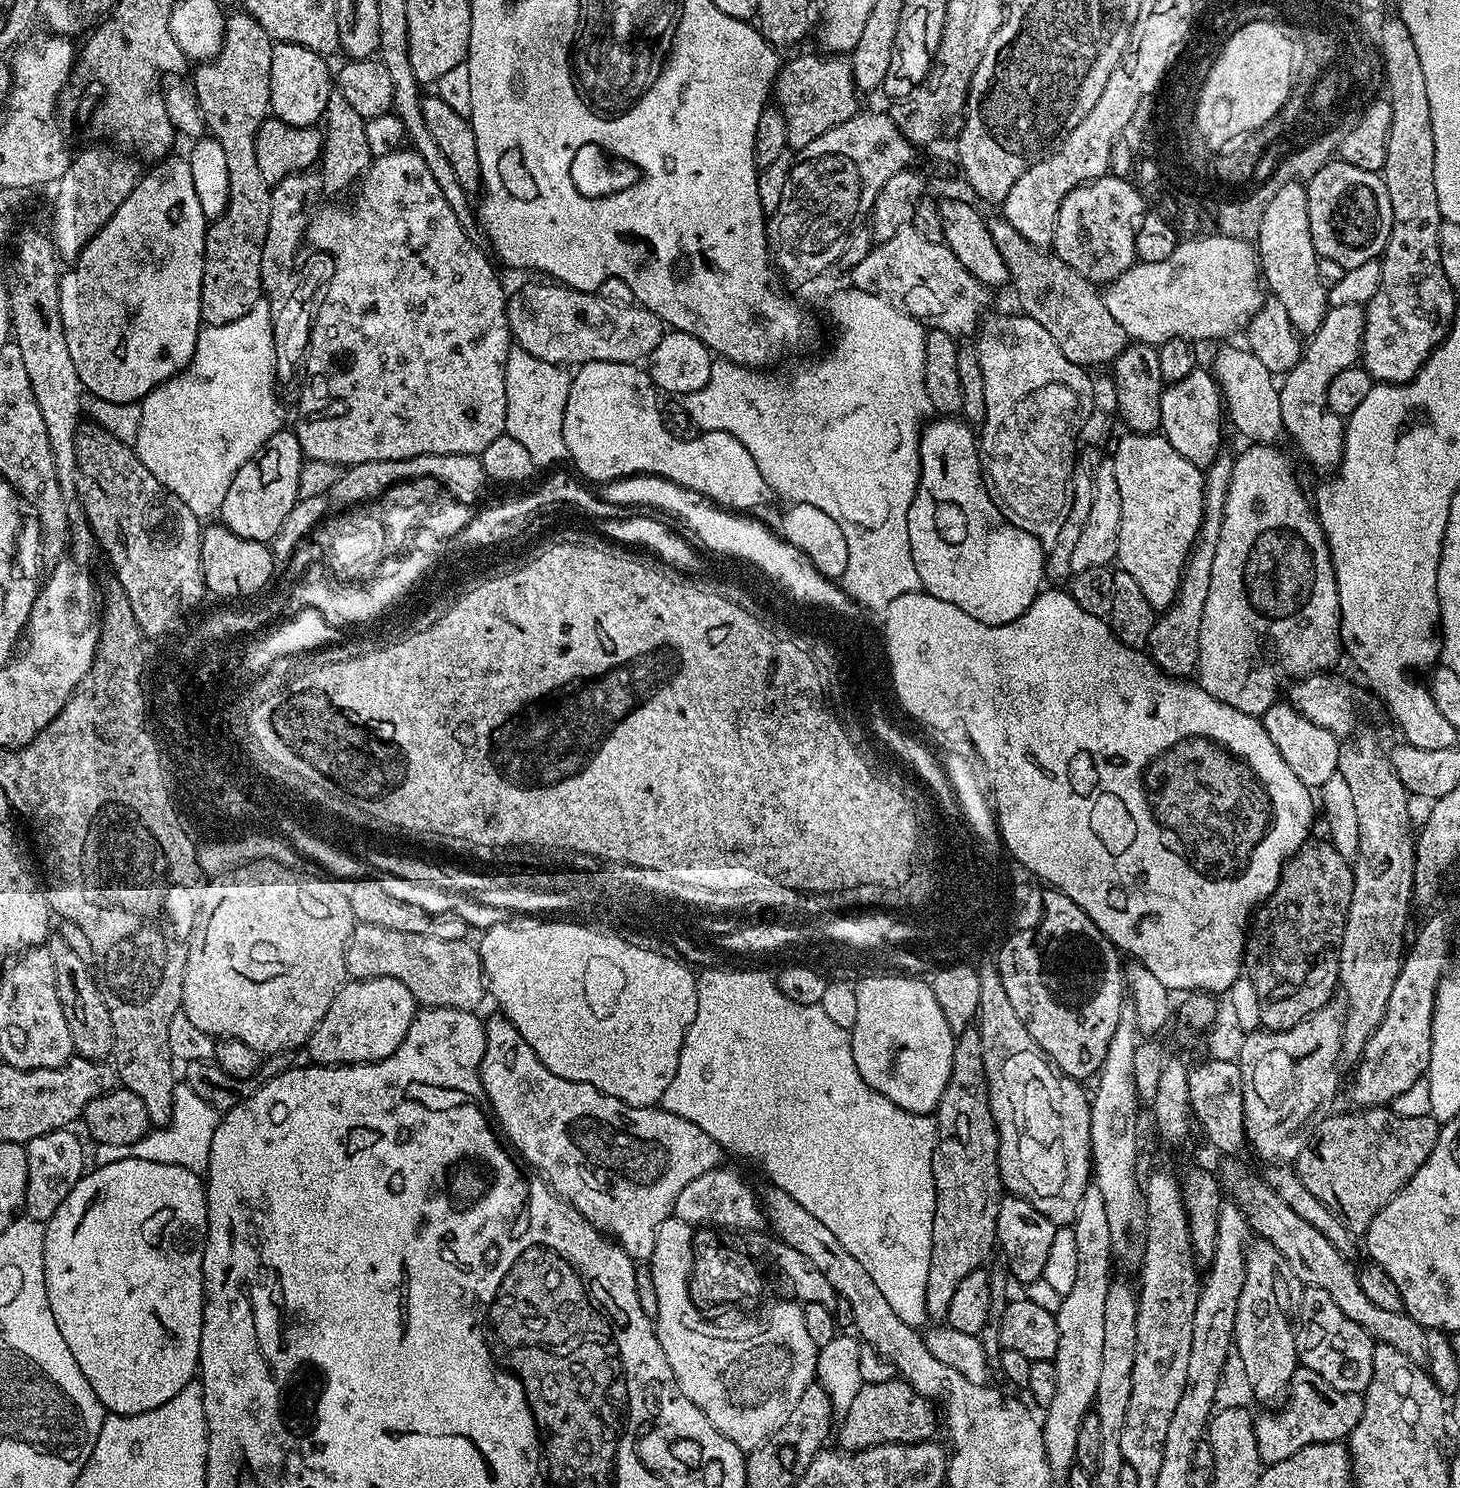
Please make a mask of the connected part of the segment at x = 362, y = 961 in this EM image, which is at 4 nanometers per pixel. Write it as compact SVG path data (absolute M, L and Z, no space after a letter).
M357 924L352 929L352 941L348 943L348 974L352 978L375 978L377 976L389 976L398 982L402 982L402 986L406 986L406 990L410 990L410 994L415 998L417 1005L424 1008L458 1008L461 1012L475 1013L476 1007L483 1002L484 996L486 1000L486 977L484 974L484 963L480 960L480 949L471 939L467 940L447 940L446 938L438 938L437 936L427 936L426 934L406 934L405 932L395 932L394 930L386 930L382 926L370 926L369 924Z

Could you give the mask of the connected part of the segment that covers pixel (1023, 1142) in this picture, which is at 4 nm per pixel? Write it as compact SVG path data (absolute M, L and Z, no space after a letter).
M995 963L979 965L980 1010L978 1031L982 1038L984 1073L988 1079L990 1110L1000 1132L998 1162L1000 1163L1000 1183L1011 1195L1030 1202L1038 1214L1057 1226L1072 1226L1080 1213L1086 1190L1094 1176L1092 1159L1092 1105L1089 1093L1080 1089L1079 1079L1066 1076L1050 1063L1039 1046L1030 1038L1022 1018L1014 1014L1006 986L1002 986L1000 971Z

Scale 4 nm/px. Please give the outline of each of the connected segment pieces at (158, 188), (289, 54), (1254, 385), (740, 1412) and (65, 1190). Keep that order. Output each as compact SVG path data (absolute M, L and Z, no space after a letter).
M175 154L159 161L148 173L141 175L136 181L136 188L118 206L116 213L109 218L106 226L98 230L94 239L84 247L80 259L75 265L76 280L80 283L80 293L77 296L61 295L60 317L64 323L66 346L70 350L70 358L74 358L74 370L78 374L81 385L92 391L91 395L98 400L110 400L115 404L131 404L143 401L152 389L163 384L164 381L173 379L178 370L188 367L196 349L196 339L202 327L200 319L200 283L204 273L204 234L206 231L206 218L202 214L202 206L198 202L198 194L194 190L194 178L190 174L187 159L179 160Z
M277 43L270 66L271 115L290 126L313 126L323 117L330 91L329 61L301 44Z
M1224 348L1216 356L1216 368L1214 367L1214 379L1222 393L1226 412L1232 415L1232 424L1244 436L1249 436L1252 442L1272 442L1276 435L1281 435L1284 423L1280 413L1280 401L1274 395L1274 375L1270 370L1262 366L1262 362L1255 357L1252 351L1243 348Z
M675 1218L658 1226L650 1261L654 1290L658 1290L656 1337L682 1394L701 1408L730 1442L751 1450L775 1434L802 1398L802 1390L817 1379L818 1349L810 1342L804 1309L796 1302L774 1305L768 1312L768 1328L754 1325L748 1332L748 1344L707 1324L705 1313L697 1310L688 1293L693 1231L693 1225Z
M60 1128L57 1132L47 1132L29 1140L26 1147L28 1149L28 1181L24 1212L27 1219L47 1222L68 1200L68 1195L74 1190L80 1177L85 1175L84 1144L72 1133L72 1130Z

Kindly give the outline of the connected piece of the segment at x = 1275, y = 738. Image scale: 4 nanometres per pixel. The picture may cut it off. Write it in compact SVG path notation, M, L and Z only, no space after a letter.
M1287 702L1269 704L1264 711L1262 723L1270 742L1274 744L1278 754L1282 754L1286 766L1290 766L1290 770L1309 790L1323 789L1328 779L1337 773L1341 746L1337 733L1310 722Z

